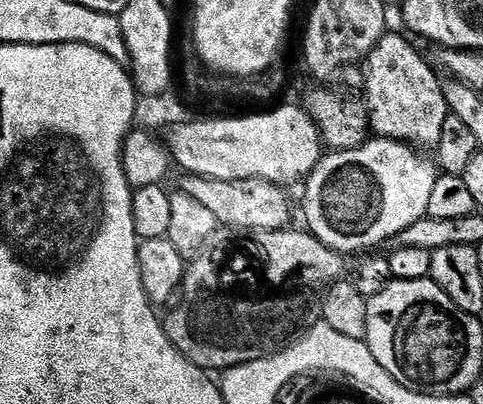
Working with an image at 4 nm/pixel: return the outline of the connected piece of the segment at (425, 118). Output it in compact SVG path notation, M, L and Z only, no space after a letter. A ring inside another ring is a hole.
M388 32L369 52L362 67L364 90L368 93L366 105L371 133L381 138L399 138L400 141L415 144L417 147L428 145L428 148L434 148L438 144L438 136L442 136L442 124L446 124L450 111L441 79L436 79L436 74L428 67L427 60L402 35Z

